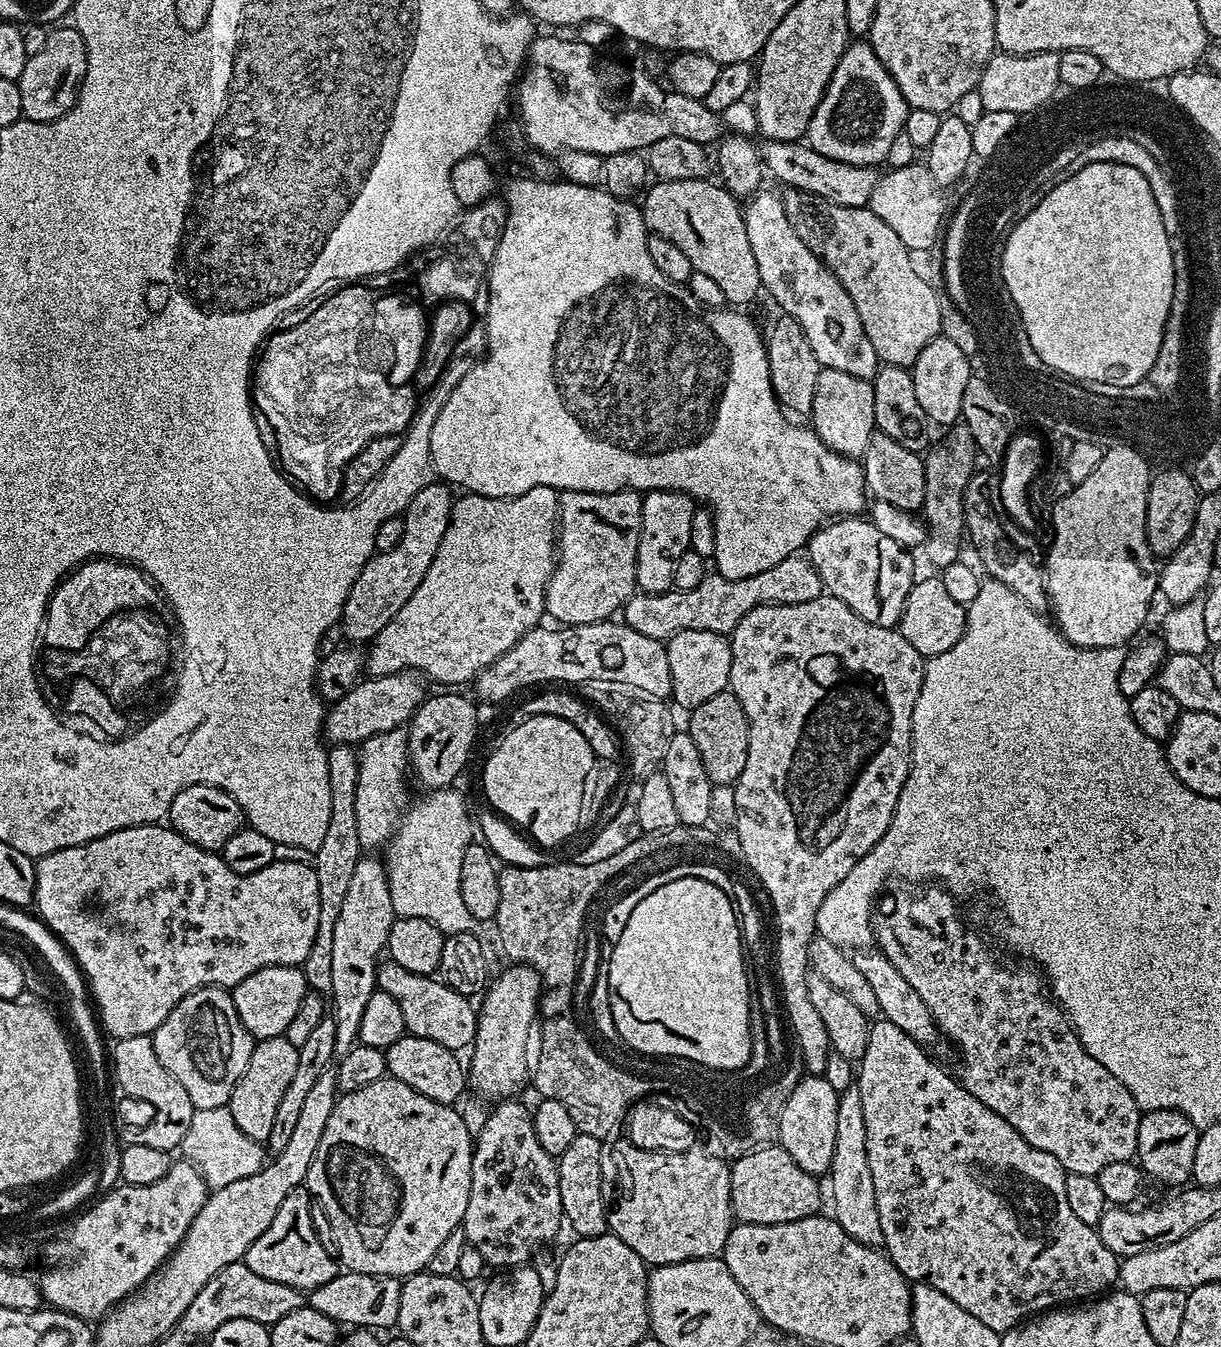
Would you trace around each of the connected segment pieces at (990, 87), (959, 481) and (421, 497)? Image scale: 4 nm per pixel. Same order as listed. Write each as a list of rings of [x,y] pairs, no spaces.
[[[1035,52],[1025,56],[993,54],[984,65],[978,85],[980,108],[983,111],[1010,110],[1017,114],[1040,108],[1061,87],[1058,78],[1058,52]]]
[[[958,422],[951,425],[947,429],[946,438],[939,444],[935,443],[925,455],[924,473],[926,474],[926,491],[923,499],[922,516],[925,523],[928,525],[928,537],[921,545],[921,553],[924,552],[925,558],[929,564],[936,567],[933,569],[943,570],[946,566],[950,566],[954,561],[961,557],[960,546],[964,543],[964,535],[966,529],[965,514],[964,514],[964,492],[968,488],[968,483],[974,475],[974,462],[978,460],[976,443],[973,440],[973,435],[963,422]]]
[[[425,482],[422,490],[414,494],[410,506],[402,513],[402,542],[398,542],[394,550],[373,554],[366,566],[362,566],[362,574],[354,578],[354,586],[350,586],[342,617],[344,635],[349,641],[371,642],[383,630],[386,622],[390,622],[390,618],[394,618],[394,614],[398,614],[398,610],[406,606],[410,594],[414,594],[422,578],[426,578],[426,570],[430,570],[430,562],[434,562],[434,554],[438,554],[438,546],[450,526],[454,503],[453,489],[447,483],[435,483]]]

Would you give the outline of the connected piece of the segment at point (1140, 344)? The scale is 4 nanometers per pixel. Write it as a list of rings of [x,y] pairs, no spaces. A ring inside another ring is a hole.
[[[1094,162],[1082,170],[1065,177],[1060,184],[1054,186],[1048,194],[1025,217],[1016,222],[1007,236],[1001,261],[1005,265],[1006,284],[1012,287],[1012,296],[1020,304],[1021,312],[1026,313],[1030,340],[1045,359],[1060,360],[1066,368],[1072,368],[1076,376],[1086,374],[1086,381],[1091,376],[1098,376],[1098,382],[1106,376],[1113,382],[1131,382],[1132,376],[1140,376],[1144,368],[1148,368],[1150,354],[1154,354],[1158,343],[1158,322],[1164,321],[1166,294],[1168,293],[1168,268],[1174,258],[1170,250],[1171,238],[1166,234],[1166,226],[1162,222],[1162,214],[1158,214],[1158,202],[1154,202],[1154,194],[1150,190],[1150,182],[1134,166],[1115,164],[1114,162]]]

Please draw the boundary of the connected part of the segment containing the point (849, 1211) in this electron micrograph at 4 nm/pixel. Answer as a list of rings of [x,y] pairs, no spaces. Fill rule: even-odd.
[[[855,1083],[839,1093],[837,1129],[834,1134],[834,1155],[828,1171],[832,1194],[833,1219],[855,1241],[868,1247],[881,1247],[884,1243],[878,1204],[875,1201],[874,1178],[871,1177],[869,1158],[866,1155],[866,1122],[863,1121],[861,1092]]]

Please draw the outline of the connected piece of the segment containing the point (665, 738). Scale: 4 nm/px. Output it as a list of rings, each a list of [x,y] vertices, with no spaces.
[[[588,680],[579,685],[578,692],[610,721],[626,760],[628,756],[628,768],[636,778],[654,774],[663,765],[666,746],[670,746],[670,738],[674,731],[673,709],[668,709],[669,705],[665,701],[654,698],[654,694],[646,694],[646,690],[638,686],[613,680]]]

